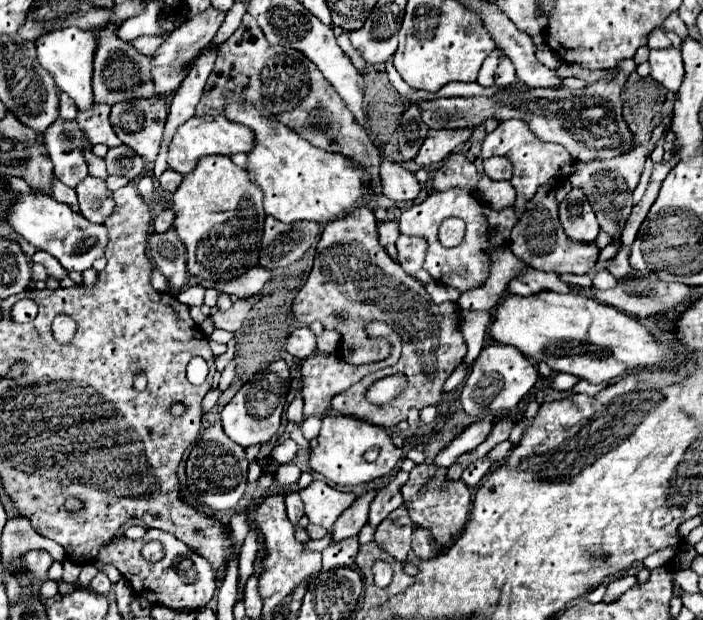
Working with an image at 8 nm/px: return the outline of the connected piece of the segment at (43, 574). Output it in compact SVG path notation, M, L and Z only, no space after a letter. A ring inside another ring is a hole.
M29 550L23 558L25 558L27 568L31 570L31 576L35 580L45 580L47 578L47 570L53 564L53 558L49 556L49 552L45 552L45 550Z

